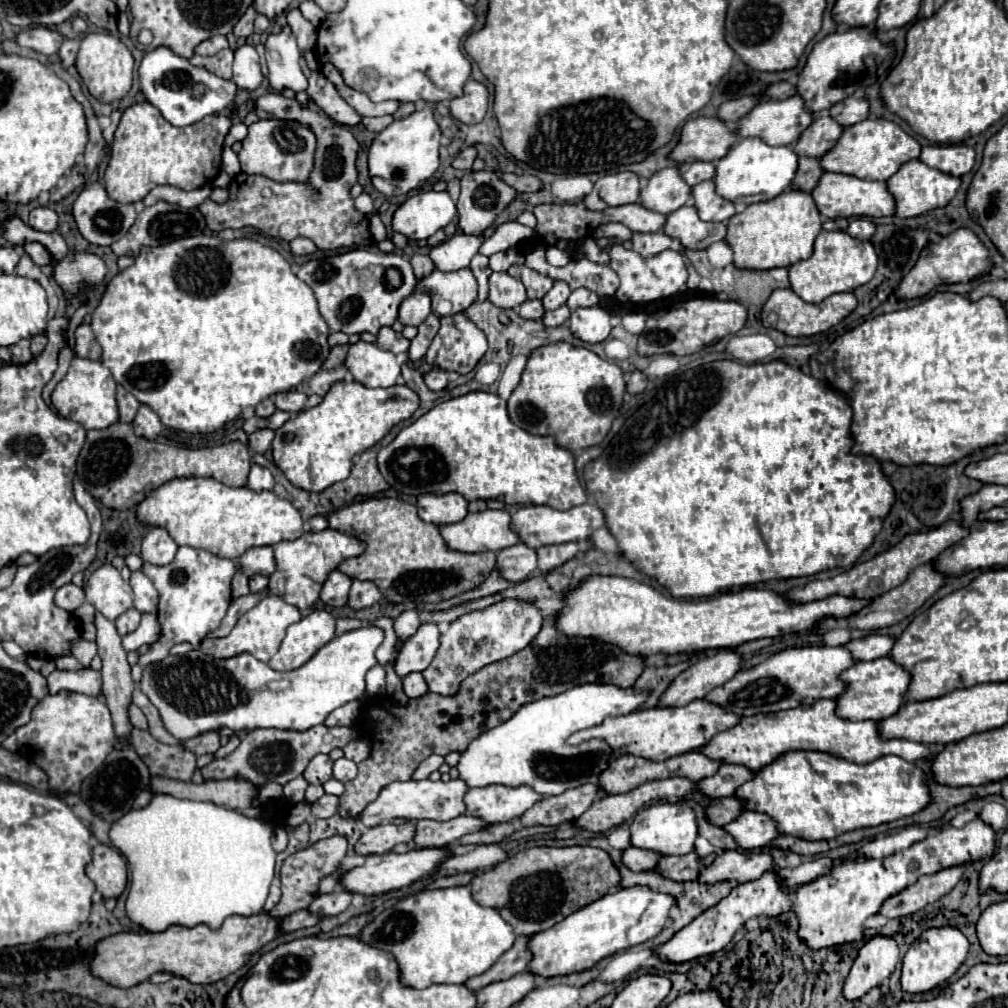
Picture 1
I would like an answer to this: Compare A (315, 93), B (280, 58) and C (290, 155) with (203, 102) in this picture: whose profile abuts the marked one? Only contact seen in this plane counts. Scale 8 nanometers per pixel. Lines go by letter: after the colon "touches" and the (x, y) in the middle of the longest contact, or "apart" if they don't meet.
A: apart
B: apart
C: apart

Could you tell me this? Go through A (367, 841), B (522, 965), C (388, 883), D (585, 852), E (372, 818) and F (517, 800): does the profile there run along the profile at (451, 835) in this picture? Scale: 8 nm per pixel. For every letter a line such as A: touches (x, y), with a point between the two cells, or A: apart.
A: touches (415, 832)
B: apart
C: touches (429, 847)
D: apart
E: touches (439, 820)
F: touches (478, 817)

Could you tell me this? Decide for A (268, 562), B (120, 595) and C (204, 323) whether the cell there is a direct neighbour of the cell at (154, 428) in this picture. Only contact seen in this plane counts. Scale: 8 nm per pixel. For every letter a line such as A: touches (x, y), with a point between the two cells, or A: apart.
A: apart
B: apart
C: touches (156, 412)

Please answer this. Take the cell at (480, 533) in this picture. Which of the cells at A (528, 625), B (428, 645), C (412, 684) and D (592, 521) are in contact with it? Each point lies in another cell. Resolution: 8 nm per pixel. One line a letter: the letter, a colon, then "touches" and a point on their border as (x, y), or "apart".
A: apart
B: apart
C: apart
D: touches (514, 529)

